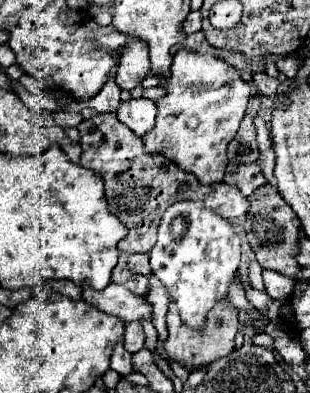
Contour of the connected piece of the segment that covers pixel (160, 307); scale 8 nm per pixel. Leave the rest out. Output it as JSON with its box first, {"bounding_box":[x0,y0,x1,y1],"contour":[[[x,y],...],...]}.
{"bounding_box":[146,274,170,340],"contour":[[[148,274],[146,276],[148,278],[148,302],[152,304],[152,308],[154,308],[154,326],[156,326],[156,330],[158,330],[158,338],[160,340],[166,340],[166,310],[168,310],[168,304],[170,304],[170,300],[168,300],[168,296],[164,296],[166,292],[164,292],[164,288],[162,286],[158,286],[160,282],[158,282],[158,278],[154,278],[152,274]]]}

